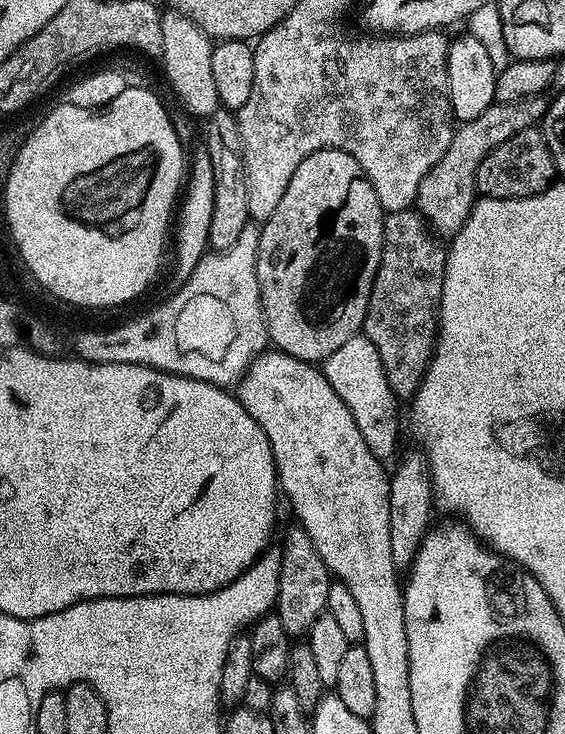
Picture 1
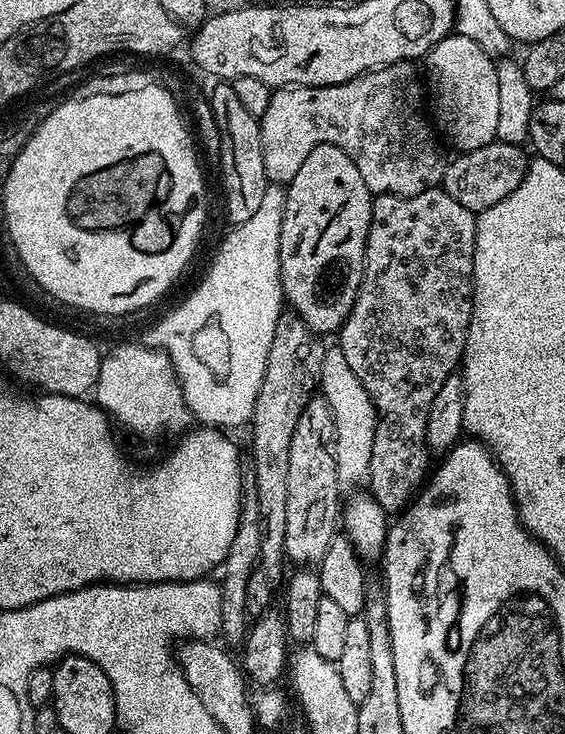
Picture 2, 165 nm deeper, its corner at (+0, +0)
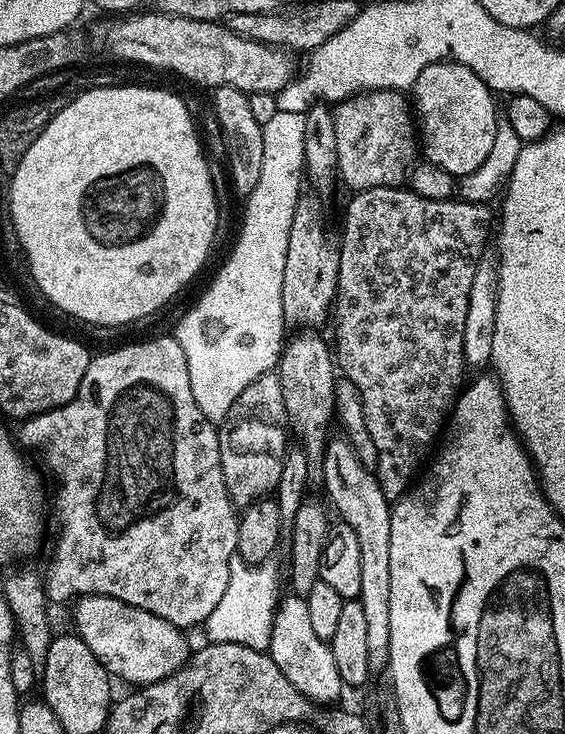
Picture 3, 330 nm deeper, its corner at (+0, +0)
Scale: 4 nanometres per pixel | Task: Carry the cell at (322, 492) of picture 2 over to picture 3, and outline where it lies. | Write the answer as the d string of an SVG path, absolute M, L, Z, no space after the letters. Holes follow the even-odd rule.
M300 330L287 341L280 351L278 375L282 382L282 402L286 402L288 423L304 449L308 459L308 470L312 474L323 473L324 446L330 439L328 427L334 424L336 411L336 382L338 368L334 363L334 352L316 330Z

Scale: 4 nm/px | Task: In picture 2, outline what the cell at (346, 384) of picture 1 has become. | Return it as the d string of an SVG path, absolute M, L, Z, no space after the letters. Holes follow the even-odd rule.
M332 346L325 351L324 361L322 362L322 374L320 375L319 395L330 406L334 414L334 430L336 431L336 469L341 485L348 490L356 490L361 486L367 485L368 475L370 474L370 453L374 451L374 434L376 433L376 407L366 394L366 386L358 382L358 374L350 370L349 363L346 362L346 354L338 346Z

